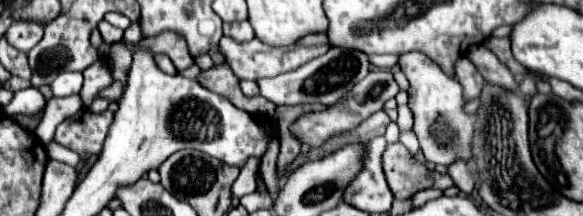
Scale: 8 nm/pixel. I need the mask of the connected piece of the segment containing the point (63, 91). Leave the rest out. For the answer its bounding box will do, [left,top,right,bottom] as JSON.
[52,72,82,96]

